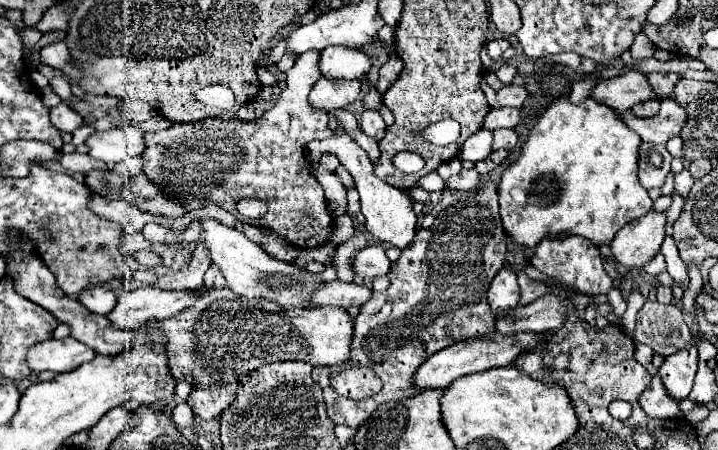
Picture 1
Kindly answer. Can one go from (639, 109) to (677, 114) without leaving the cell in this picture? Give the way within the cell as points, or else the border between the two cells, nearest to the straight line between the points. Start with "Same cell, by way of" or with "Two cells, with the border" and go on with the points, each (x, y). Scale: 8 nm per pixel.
Two cells, with the border (631, 110), (632, 112), (634, 112), (634, 114), (636, 114), (636, 116), (641, 116), (644, 118), (656, 116), (656, 114), (659, 112), (661, 101)

